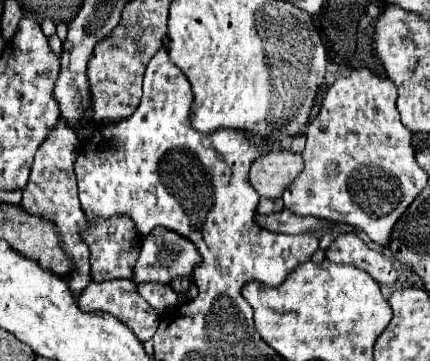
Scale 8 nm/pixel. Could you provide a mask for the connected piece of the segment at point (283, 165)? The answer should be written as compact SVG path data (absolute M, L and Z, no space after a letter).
M287 149L283 151L271 151L265 157L259 157L251 165L251 185L261 197L277 199L283 195L283 189L295 177L303 171L303 159L301 153L291 153Z

